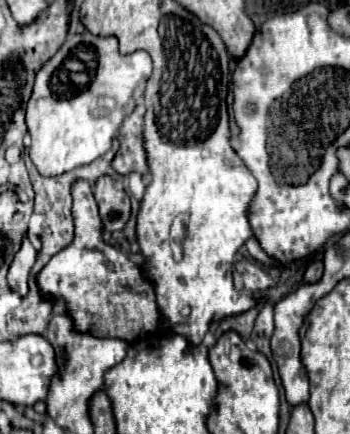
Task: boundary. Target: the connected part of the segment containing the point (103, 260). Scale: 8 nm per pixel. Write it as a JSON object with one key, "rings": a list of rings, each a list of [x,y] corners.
{"rings":[[[87,181],[73,185],[75,239],[43,267],[37,283],[45,295],[63,297],[67,311],[77,319],[81,331],[97,331],[101,337],[133,341],[159,329],[161,313],[155,301],[155,283],[149,281],[139,263],[133,263],[121,249],[97,237],[97,203]]]}

